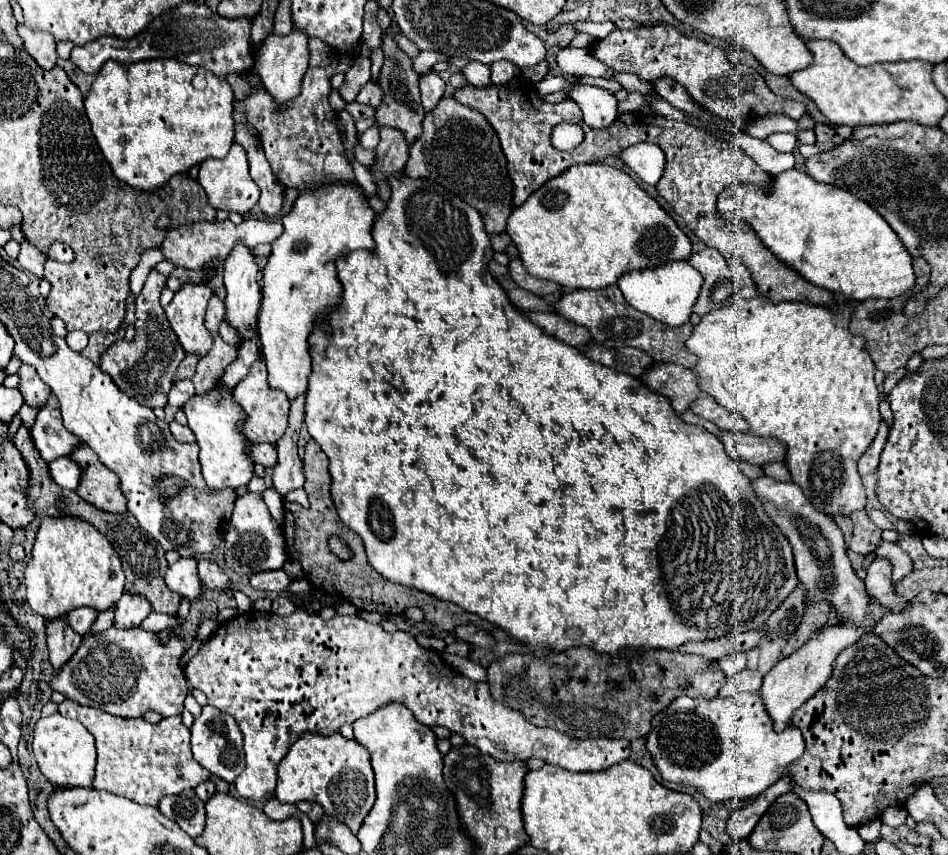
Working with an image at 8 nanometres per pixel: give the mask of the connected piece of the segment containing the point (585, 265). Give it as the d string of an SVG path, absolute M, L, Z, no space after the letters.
M602 162L576 164L542 184L520 208L508 218L508 236L518 248L518 256L528 274L556 282L564 288L604 288L632 270L658 268L668 262L688 260L692 244L676 226L670 214L650 198L624 170L616 170Z

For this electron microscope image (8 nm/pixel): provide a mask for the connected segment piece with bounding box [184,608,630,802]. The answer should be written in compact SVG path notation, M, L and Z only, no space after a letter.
M296 608L290 616L248 610L220 624L212 638L202 644L198 654L186 664L184 672L192 688L198 688L208 696L210 706L236 718L244 734L246 768L234 780L234 788L242 798L256 802L268 802L274 798L276 768L302 734L334 734L342 724L352 724L390 702L404 704L414 718L426 726L444 726L450 732L460 734L466 744L476 746L480 752L490 754L500 762L540 758L546 764L554 764L570 772L598 772L628 758L630 742L624 738L576 740L552 728L538 728L530 724L520 712L496 702L490 696L486 682L474 682L462 676L442 658L442 654L420 646L410 632L384 632L380 624L370 624L358 614L322 620L318 614L308 614L302 608Z

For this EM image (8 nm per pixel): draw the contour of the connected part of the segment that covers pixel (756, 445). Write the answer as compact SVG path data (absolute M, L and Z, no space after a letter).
M722 430L718 440L724 444L726 452L736 460L746 460L750 464L764 466L772 460L782 462L784 460L784 444L776 438L764 438L764 436L754 436L748 432L732 432L732 430Z

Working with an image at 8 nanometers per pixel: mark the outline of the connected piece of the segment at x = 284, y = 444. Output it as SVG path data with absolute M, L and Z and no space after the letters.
M306 395L298 396L298 400L291 403L288 428L283 437L278 441L278 464L274 470L274 486L280 490L282 496L288 494L292 488L304 486L304 470L302 460L298 458L298 437L300 426L304 422L304 408Z

